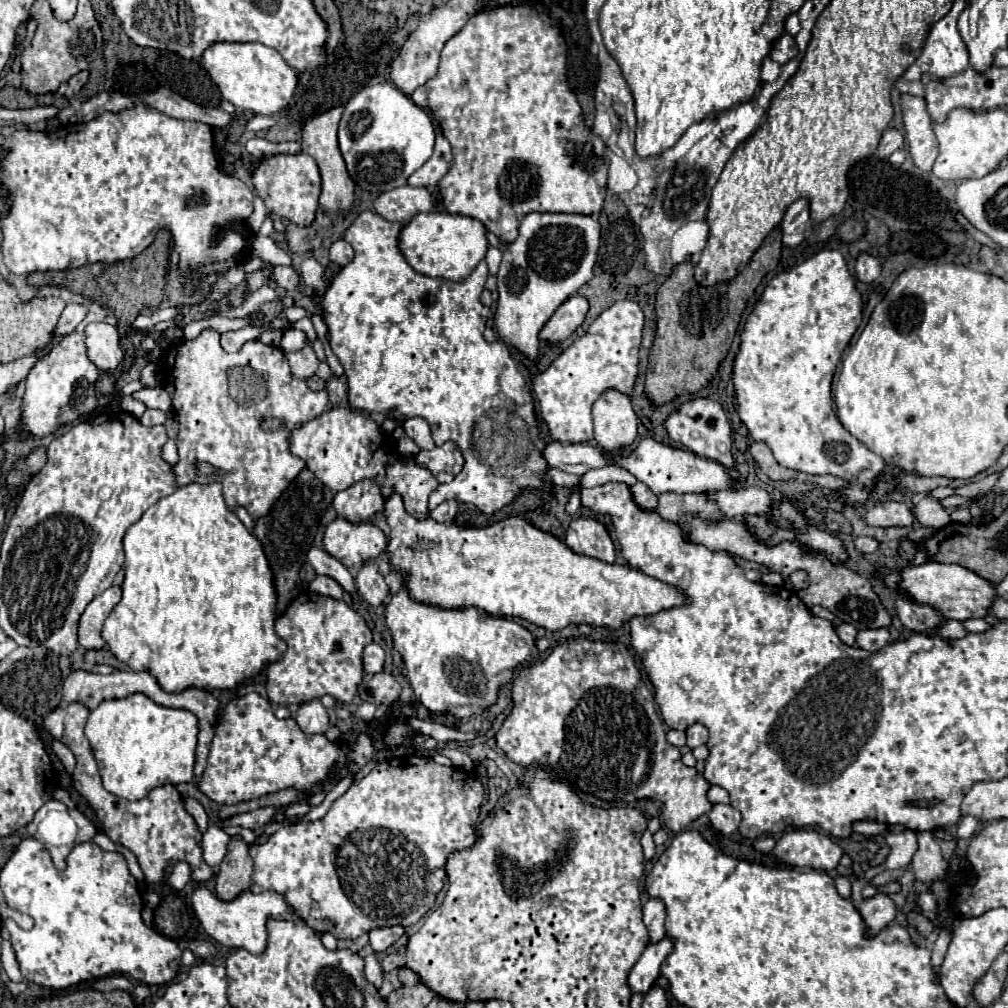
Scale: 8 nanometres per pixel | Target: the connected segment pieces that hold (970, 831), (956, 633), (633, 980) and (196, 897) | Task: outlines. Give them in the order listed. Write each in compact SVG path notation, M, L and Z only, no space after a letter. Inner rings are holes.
M963 816L959 820L959 824L957 824L957 836L967 840L967 838L971 838L975 834L977 826L979 826L979 820L975 816Z
M947 620L943 626L937 628L937 634L943 636L943 638L963 638L967 632L965 632L965 628L961 626L961 622L957 622L957 620Z
M663 938L659 944L651 944L645 948L645 952L641 954L639 962L631 968L627 978L631 994L645 994L653 986L653 982L659 976L659 966L667 958L671 948L673 944L669 938Z
M197 886L191 896L193 910L205 928L205 932L219 944L229 948L245 948L253 954L261 954L267 944L267 930L265 922L267 918L285 918L285 920L297 920L297 916L287 908L285 900L277 892L263 892L253 894L249 890L241 892L235 900L221 900L217 898L207 886Z

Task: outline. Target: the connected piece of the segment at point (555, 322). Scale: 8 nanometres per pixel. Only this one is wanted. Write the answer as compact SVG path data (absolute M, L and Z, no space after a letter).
M573 296L567 302L563 302L555 314L549 318L549 322L541 328L539 340L549 344L559 344L567 340L585 320L585 314L589 310L589 304L581 296Z

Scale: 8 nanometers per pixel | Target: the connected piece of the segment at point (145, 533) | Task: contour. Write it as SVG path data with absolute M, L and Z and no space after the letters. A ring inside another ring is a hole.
M219 482L187 484L187 486L177 488L171 496L161 498L157 504L147 508L145 514L133 526L129 526L127 534L123 536L123 550L125 550L125 564L123 564L125 580L121 586L123 598L111 610L109 620L105 620L105 624L103 624L103 640L109 642L109 650L115 654L115 658L119 662L127 664L131 670L151 672L165 692L181 692L189 686L201 688L201 690L215 690L215 688L229 690L229 688L237 686L239 682L243 682L245 678L255 676L263 666L267 666L269 662L273 662L273 660L281 658L281 654L285 654L285 644L281 642L281 638L277 638L277 634L273 630L277 598L273 598L273 578L269 578L269 566L265 562L265 554L263 554L261 546L257 546L257 538L253 538L253 534L241 524L241 520L235 516L235 512L231 512L225 506Z

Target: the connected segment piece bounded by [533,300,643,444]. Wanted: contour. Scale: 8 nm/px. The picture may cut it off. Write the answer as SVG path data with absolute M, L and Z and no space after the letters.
M633 300L615 302L545 372L535 376L533 392L553 440L561 444L583 444L593 440L593 402L607 390L631 396L637 378L641 332L643 312L639 304Z

